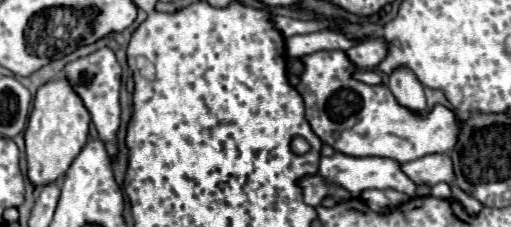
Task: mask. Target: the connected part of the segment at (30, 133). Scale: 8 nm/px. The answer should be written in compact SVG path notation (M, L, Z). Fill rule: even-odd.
M57 80L41 86L33 100L31 118L25 130L25 146L27 146L27 166L29 180L35 188L55 184L63 178L79 156L81 148L87 144L91 116L83 106L81 98L71 90L67 80Z

